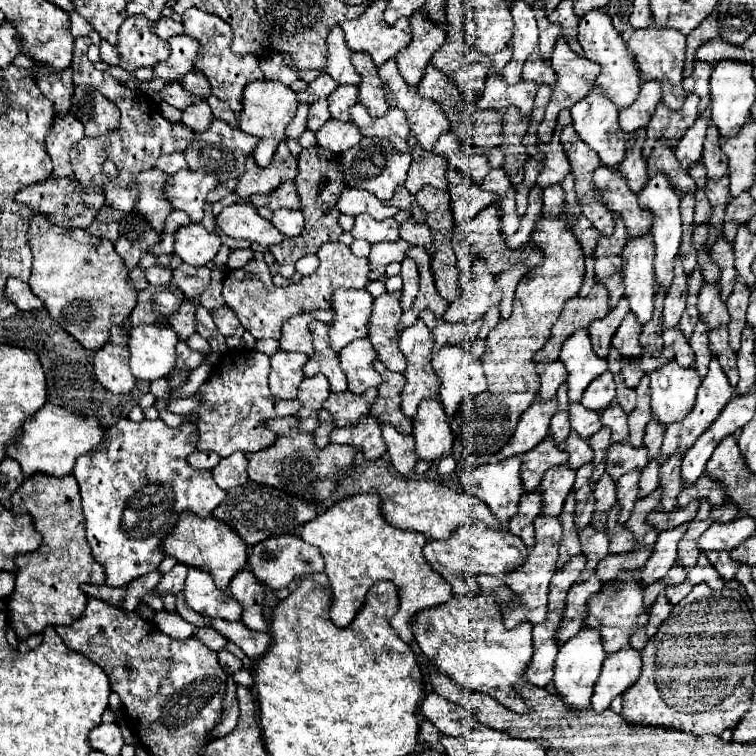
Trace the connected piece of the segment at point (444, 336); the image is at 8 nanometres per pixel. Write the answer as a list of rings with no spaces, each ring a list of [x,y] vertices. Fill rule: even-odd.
[[[421,311],[419,319],[431,329],[435,345],[443,347],[443,345],[465,345],[467,341],[475,339],[479,329],[481,329],[481,319],[475,321],[473,325],[467,323],[447,323],[443,319],[435,319],[431,315],[431,311]]]

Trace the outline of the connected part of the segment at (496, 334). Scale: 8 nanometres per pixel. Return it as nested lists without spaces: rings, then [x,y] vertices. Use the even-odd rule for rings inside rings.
[[[541,215],[541,219],[535,223],[529,243],[543,251],[543,265],[525,273],[515,291],[511,317],[507,321],[501,321],[493,331],[489,331],[485,339],[489,351],[483,353],[481,363],[489,387],[481,397],[463,401],[459,413],[451,417],[451,429],[455,435],[451,455],[455,457],[457,469],[461,471],[491,463],[499,449],[511,439],[521,413],[531,407],[539,391],[539,377],[535,373],[533,355],[547,343],[551,327],[559,319],[565,301],[577,297],[583,283],[583,249],[563,217],[547,219],[545,215]]]

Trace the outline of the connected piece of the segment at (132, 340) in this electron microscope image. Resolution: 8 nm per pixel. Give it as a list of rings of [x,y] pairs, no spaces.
[[[135,327],[129,333],[129,367],[135,379],[165,377],[175,365],[177,337],[171,327]]]

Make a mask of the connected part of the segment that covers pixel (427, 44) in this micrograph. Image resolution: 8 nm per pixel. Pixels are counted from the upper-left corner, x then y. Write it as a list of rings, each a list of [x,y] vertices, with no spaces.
[[[417,11],[411,17],[411,37],[413,39],[409,47],[399,53],[399,59],[395,59],[395,63],[405,83],[409,87],[415,87],[421,81],[433,53],[443,45],[445,31],[441,27],[435,27],[435,23],[431,23],[429,19],[423,19],[423,13]]]

